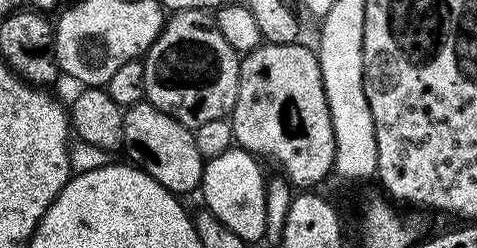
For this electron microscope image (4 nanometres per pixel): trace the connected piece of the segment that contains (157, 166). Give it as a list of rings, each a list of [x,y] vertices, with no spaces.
[[[146,100],[127,107],[123,115],[122,150],[128,153],[127,161],[137,170],[145,170],[171,194],[185,196],[191,190],[199,191],[206,159],[198,152],[195,133],[174,120],[174,116],[166,116],[166,112],[154,108],[154,104]]]

